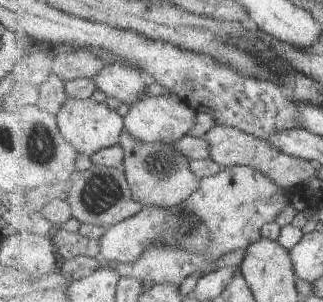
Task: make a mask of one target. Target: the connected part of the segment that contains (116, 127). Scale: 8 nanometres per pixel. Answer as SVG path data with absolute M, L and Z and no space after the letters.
M69 99L57 119L59 119L59 129L61 133L75 143L75 149L88 156L92 156L100 149L116 146L120 143L122 133L126 129L125 117L121 117L115 109L111 109L105 102L95 101L95 99Z

